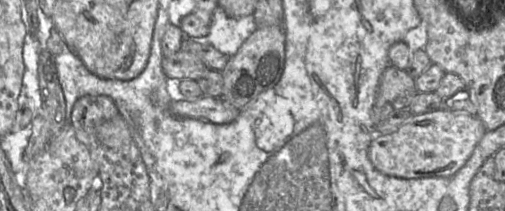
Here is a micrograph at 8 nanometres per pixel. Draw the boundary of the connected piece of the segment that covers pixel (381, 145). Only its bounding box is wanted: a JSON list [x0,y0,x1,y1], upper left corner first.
[368,110,486,178]

